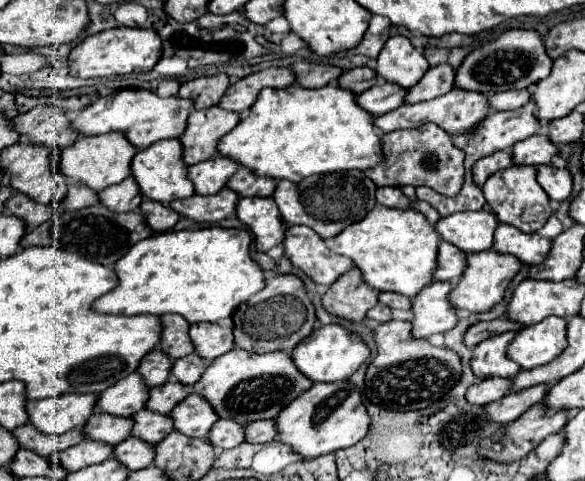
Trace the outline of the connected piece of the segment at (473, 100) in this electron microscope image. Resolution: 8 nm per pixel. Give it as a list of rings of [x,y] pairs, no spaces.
[[[452,88],[448,94],[442,94],[440,98],[428,100],[428,102],[418,102],[418,104],[402,104],[392,112],[386,112],[378,118],[374,118],[374,126],[382,132],[394,132],[394,130],[404,130],[404,128],[418,128],[422,124],[434,122],[438,124],[442,130],[446,130],[448,134],[458,134],[458,132],[470,132],[478,120],[482,120],[482,116],[486,116],[490,112],[488,100],[484,94],[478,92],[468,92],[468,90],[460,90],[460,88]]]

